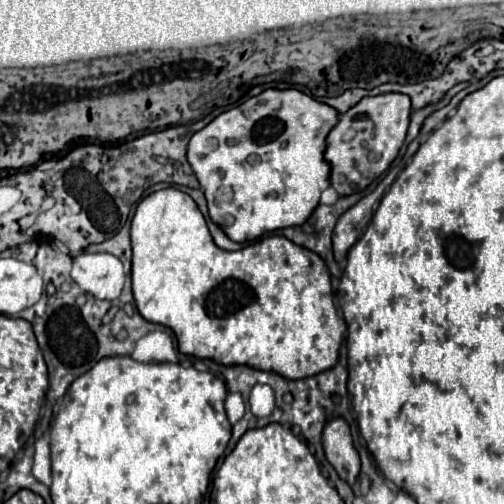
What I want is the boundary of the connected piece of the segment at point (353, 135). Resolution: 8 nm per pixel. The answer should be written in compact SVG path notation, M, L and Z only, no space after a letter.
M399 92L367 96L341 116L339 126L329 134L329 146L325 152L325 158L331 162L331 186L341 196L367 188L389 168L405 142L409 116L411 100L407 94Z

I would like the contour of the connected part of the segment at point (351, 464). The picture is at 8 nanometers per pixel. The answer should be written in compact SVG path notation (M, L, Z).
M337 416L325 424L323 448L325 448L327 460L333 464L337 474L345 482L353 484L359 476L361 464L359 464L359 454L353 446L349 424L341 416Z

